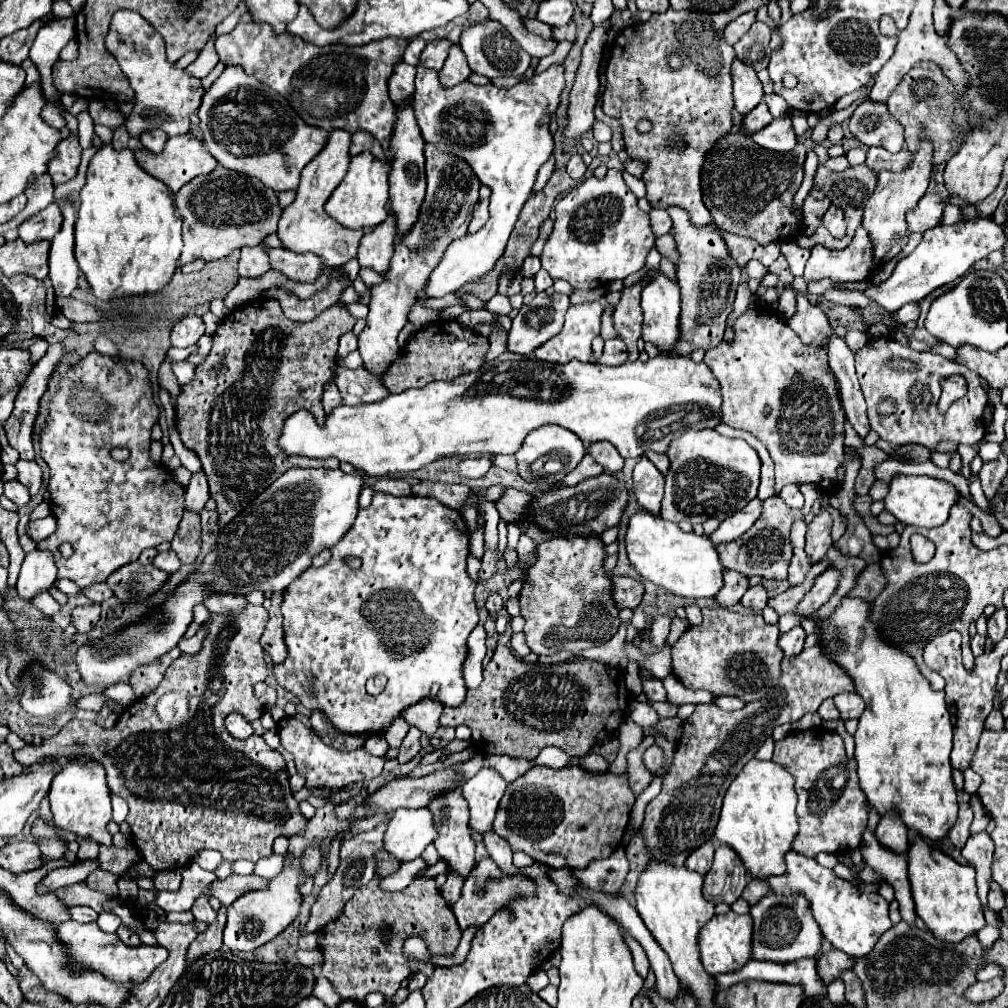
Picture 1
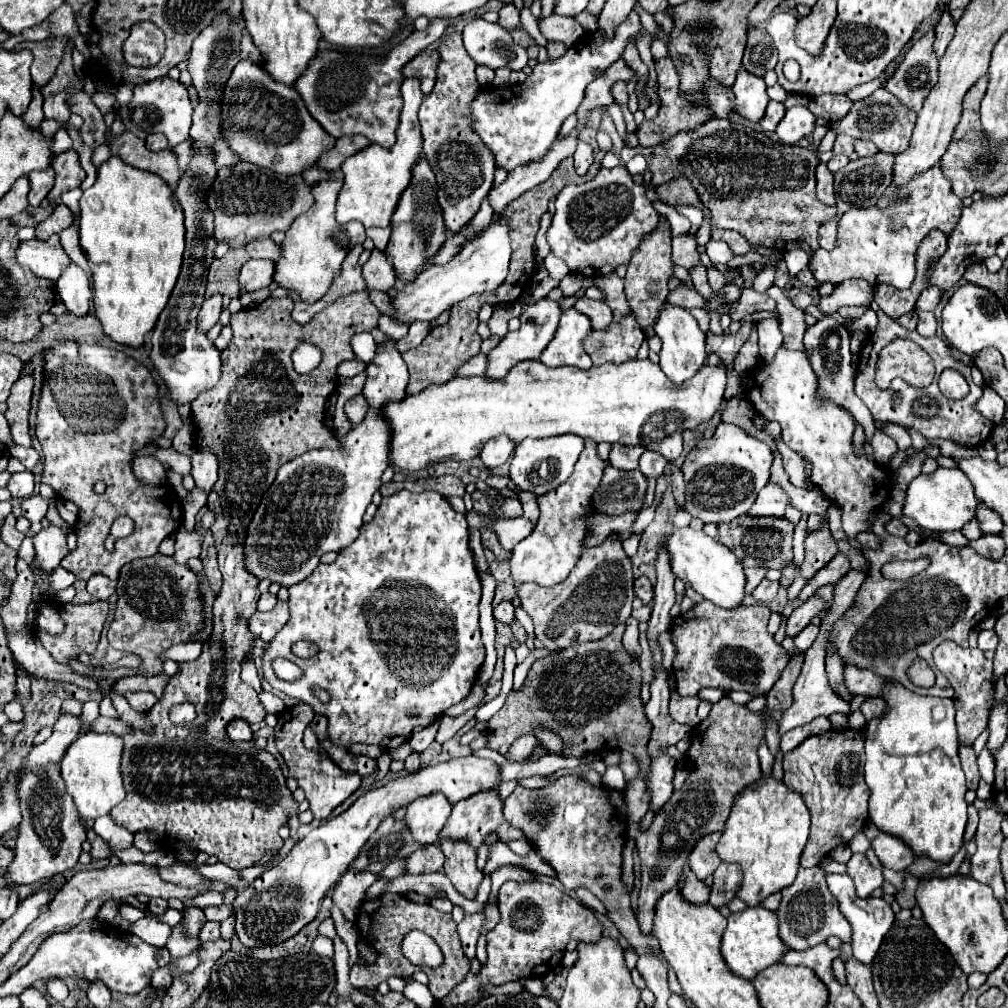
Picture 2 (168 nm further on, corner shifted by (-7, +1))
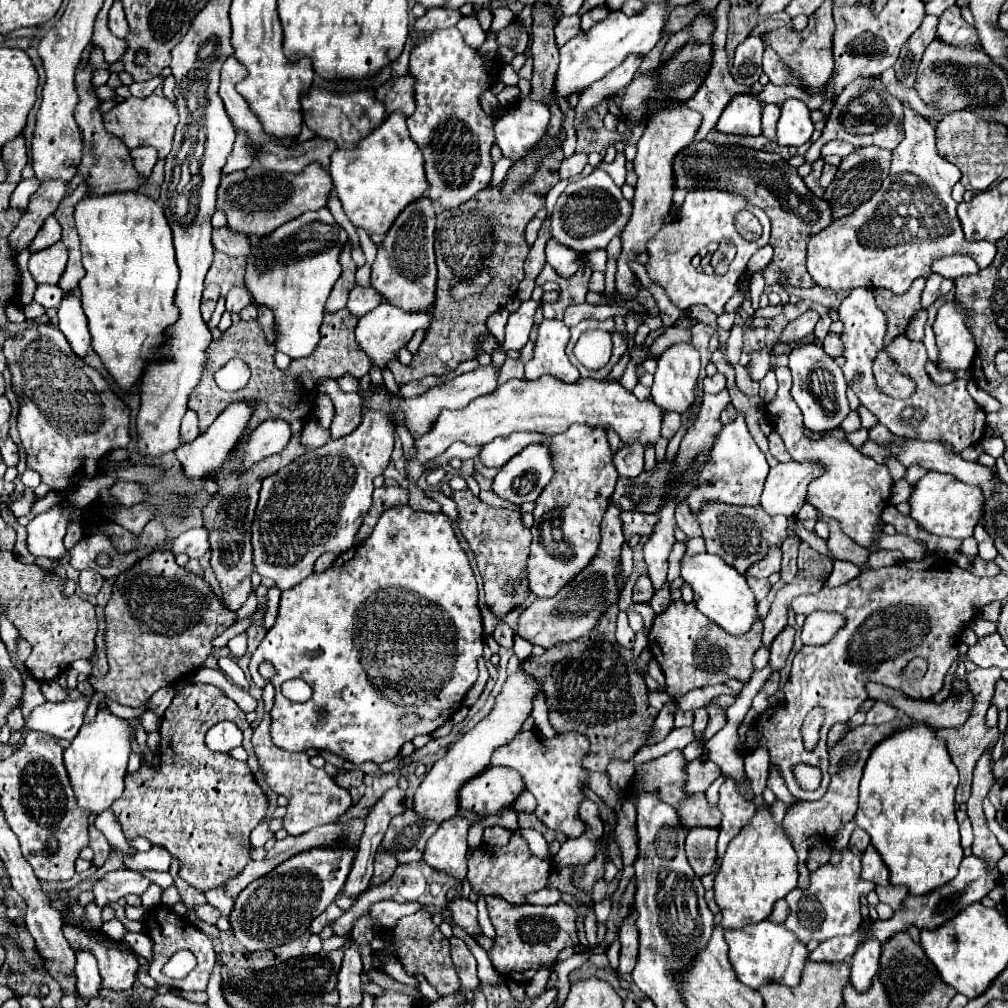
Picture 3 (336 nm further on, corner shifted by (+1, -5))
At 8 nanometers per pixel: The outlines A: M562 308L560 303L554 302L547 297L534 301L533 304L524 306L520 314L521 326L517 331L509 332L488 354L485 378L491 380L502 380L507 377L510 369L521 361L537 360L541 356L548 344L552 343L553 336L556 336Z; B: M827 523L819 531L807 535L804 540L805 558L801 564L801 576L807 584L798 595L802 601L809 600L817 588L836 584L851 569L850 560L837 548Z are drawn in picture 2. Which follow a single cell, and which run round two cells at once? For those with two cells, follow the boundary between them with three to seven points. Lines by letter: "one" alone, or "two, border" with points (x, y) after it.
A: one
B: two, border (839, 551), (823, 567), (807, 581)

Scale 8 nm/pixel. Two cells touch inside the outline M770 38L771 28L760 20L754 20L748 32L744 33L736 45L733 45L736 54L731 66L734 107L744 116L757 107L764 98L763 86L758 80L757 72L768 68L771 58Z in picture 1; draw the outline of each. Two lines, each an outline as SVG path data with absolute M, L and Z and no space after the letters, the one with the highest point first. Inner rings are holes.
M754 20L748 32L733 45L736 58L756 72L767 69L771 58L770 38L771 28L760 20Z
M738 58L732 62L731 76L735 110L746 116L764 98L762 83L758 80L755 69L750 68L750 65L744 64Z

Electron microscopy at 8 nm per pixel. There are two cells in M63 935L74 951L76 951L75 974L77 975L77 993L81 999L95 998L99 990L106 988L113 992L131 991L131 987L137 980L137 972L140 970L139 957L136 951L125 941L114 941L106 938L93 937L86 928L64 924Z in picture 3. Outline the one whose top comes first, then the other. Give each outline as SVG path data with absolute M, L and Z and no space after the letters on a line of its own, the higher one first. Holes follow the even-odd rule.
M65 923L62 926L62 931L74 951L88 950L97 959L102 988L113 992L132 990L131 987L135 984L135 980L138 979L137 972L140 970L140 963L136 951L133 951L129 944L125 943L125 941L115 943L108 938L93 937L88 929L77 925L70 926Z
M88 950L76 951L75 974L77 993L81 999L95 998L102 989L98 962Z

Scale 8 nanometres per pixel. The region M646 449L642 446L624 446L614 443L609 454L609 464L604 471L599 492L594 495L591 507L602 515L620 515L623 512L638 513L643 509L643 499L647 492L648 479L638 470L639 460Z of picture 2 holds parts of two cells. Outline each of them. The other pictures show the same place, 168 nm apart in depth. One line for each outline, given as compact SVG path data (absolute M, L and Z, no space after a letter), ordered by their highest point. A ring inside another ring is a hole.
M614 443L609 454L609 464L612 468L619 470L636 470L645 451L646 449L642 446L624 446Z
M608 466L604 471L599 492L594 495L591 507L602 515L620 515L623 512L638 513L643 509L643 499L647 492L648 479L640 470L624 471Z

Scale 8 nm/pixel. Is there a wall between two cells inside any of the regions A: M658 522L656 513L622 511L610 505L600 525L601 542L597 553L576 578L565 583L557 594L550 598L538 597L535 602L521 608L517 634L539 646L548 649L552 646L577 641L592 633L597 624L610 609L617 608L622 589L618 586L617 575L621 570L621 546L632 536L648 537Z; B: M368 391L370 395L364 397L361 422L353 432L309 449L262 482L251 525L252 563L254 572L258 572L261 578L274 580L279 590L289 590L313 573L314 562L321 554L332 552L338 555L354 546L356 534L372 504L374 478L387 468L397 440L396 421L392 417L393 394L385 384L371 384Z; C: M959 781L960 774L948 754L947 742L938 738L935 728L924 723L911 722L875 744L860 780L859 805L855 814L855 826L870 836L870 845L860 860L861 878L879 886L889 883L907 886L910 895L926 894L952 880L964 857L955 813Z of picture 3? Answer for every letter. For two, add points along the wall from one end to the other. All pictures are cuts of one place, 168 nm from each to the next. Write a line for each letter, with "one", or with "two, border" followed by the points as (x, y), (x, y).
A: two, border (622, 511), (619, 516), (622, 535), (625, 539)
B: one
C: two, border (870, 845), (874, 847), (888, 869), (890, 882)

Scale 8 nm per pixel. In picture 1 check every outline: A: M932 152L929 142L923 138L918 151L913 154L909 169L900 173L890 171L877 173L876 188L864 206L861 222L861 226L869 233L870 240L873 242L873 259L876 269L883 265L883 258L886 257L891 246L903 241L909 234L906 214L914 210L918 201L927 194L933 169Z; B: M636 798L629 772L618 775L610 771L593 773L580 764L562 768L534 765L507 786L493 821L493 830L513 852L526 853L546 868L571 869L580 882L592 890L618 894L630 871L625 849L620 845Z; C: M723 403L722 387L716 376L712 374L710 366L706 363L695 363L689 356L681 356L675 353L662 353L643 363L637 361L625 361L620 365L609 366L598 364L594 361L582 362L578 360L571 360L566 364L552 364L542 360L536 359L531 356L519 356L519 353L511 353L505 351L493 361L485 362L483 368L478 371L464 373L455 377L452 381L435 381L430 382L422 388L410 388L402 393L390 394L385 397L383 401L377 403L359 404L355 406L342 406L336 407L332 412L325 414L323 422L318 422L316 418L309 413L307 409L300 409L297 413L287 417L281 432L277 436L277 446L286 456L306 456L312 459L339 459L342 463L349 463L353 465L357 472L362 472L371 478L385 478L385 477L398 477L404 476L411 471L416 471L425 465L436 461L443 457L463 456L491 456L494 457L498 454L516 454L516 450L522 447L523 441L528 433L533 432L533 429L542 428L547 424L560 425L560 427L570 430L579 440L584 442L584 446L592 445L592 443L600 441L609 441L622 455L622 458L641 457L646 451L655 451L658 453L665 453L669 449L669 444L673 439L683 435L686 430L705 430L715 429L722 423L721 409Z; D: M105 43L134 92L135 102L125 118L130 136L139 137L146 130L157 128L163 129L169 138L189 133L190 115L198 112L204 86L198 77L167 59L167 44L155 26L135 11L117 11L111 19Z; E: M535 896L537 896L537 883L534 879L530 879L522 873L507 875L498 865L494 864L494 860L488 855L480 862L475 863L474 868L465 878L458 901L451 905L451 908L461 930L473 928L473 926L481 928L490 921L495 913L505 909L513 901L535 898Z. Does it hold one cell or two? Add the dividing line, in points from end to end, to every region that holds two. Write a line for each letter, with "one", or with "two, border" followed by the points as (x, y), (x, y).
A: one
B: two, border (619, 846), (608, 857), (594, 859), (584, 867), (576, 867), (572, 870)
C: one
D: one
E: one

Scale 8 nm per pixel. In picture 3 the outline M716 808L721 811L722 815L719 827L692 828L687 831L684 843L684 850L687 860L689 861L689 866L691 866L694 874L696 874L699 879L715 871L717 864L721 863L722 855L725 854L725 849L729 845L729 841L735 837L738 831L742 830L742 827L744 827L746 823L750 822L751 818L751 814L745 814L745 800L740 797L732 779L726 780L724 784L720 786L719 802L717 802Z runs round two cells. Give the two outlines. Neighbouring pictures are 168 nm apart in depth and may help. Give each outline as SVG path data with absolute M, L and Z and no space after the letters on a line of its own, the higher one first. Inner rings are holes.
M732 779L726 780L720 786L719 802L717 802L716 808L721 811L722 815L716 845L716 863L719 864L729 841L735 837L738 831L742 830L746 823L750 822L751 814L745 814L745 800L740 797Z
M696 827L687 831L684 850L689 866L699 879L717 868L718 828Z

